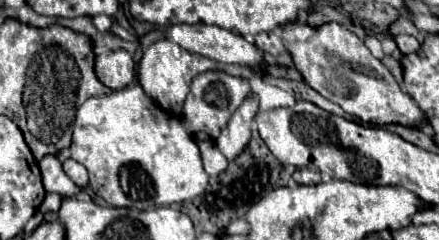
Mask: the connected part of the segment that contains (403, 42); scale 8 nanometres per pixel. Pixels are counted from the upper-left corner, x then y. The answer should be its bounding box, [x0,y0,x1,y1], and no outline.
[395,35,417,55]

